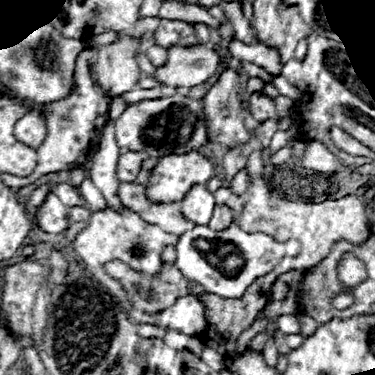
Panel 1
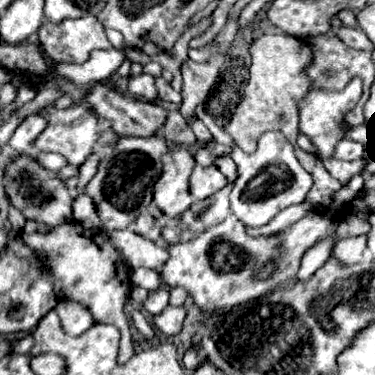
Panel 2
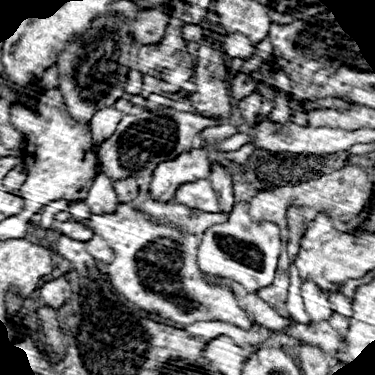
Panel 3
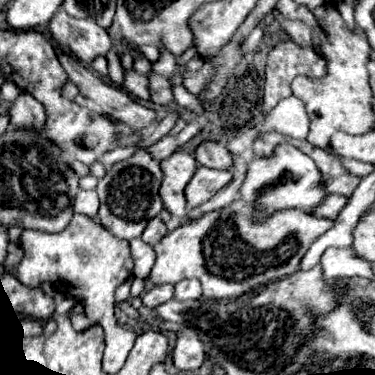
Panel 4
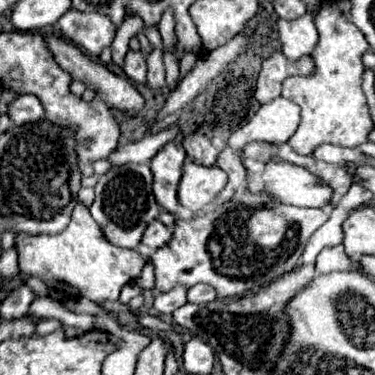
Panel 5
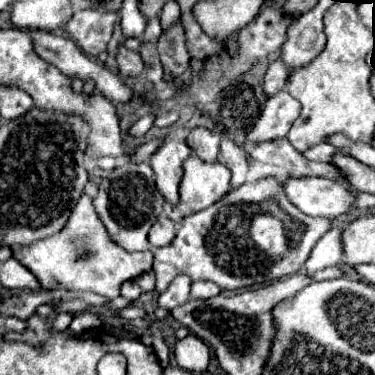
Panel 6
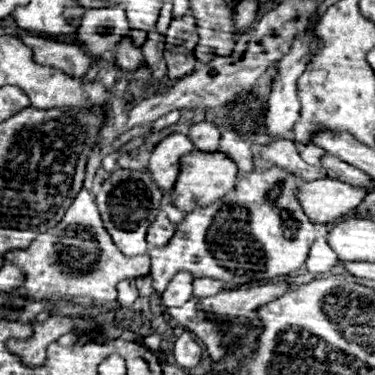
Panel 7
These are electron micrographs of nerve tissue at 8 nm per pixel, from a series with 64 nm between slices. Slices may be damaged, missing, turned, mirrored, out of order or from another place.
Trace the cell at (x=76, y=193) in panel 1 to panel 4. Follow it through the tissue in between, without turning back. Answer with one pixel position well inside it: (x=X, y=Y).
(x=160, y=295)

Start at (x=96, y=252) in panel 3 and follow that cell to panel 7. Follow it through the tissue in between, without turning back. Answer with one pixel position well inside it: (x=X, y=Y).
(x=203, y=287)

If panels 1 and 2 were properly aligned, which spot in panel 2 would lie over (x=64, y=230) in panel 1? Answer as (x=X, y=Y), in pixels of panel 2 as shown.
(x=182, y=321)

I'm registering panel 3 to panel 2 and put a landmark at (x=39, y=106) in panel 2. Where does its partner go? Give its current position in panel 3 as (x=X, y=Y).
(x=171, y=30)

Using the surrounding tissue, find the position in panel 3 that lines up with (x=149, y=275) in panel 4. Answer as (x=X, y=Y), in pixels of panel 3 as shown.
(x=90, y=216)

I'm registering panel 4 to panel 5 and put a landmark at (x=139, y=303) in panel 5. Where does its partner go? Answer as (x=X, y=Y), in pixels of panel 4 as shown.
(x=133, y=297)

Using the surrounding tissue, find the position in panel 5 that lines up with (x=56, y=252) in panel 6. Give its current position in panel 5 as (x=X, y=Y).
(x=55, y=248)

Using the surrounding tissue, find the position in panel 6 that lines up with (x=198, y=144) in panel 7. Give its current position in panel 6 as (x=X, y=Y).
(x=199, y=147)

